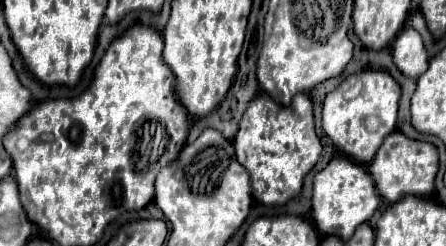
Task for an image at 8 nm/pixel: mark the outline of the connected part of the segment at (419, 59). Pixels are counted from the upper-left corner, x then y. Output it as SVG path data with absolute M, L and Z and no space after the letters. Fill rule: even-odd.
M407 23L391 45L395 65L411 79L417 79L429 67L429 55L423 45L423 37Z

